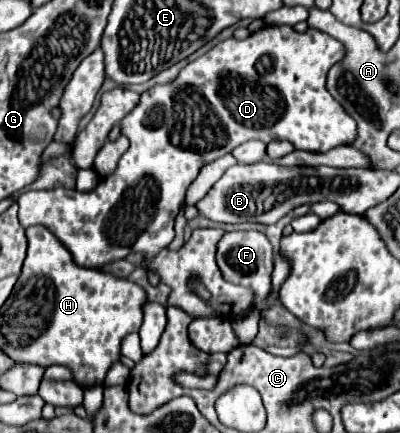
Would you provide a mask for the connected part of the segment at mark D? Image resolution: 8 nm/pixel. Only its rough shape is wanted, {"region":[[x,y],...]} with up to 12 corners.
{"region":[[264,26],[218,42],[120,122],[91,192],[22,192],[78,266],[172,242],[204,164],[248,140],[328,152],[344,46]]}

